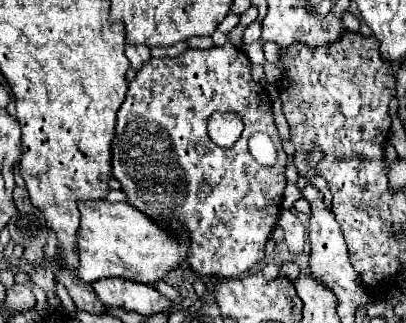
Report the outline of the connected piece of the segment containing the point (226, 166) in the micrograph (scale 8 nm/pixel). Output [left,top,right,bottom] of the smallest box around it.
[111,42,285,276]

